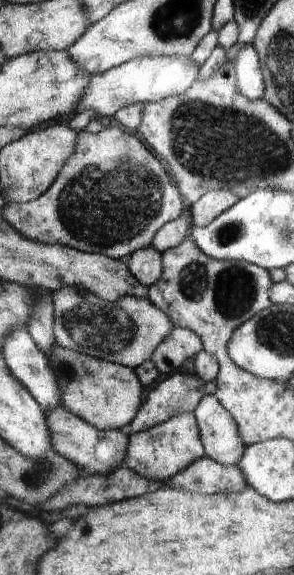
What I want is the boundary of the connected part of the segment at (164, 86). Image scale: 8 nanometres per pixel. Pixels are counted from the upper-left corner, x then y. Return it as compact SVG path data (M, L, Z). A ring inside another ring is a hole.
M164 55L132 59L113 67L108 72L93 75L76 113L95 110L96 117L110 117L124 106L134 103L148 104L164 101L165 98L175 94L184 94L197 80L199 73L200 66L190 57Z

